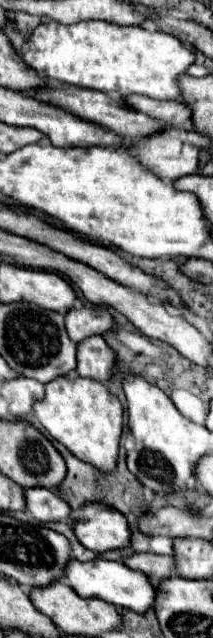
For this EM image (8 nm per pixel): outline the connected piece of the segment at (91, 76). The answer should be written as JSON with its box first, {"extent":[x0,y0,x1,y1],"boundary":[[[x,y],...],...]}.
{"extent":[21,20,195,100],"boundary":[[[85,20],[71,26],[57,22],[39,24],[29,36],[21,58],[41,76],[77,88],[113,92],[121,98],[143,94],[157,100],[179,100],[181,88],[177,80],[195,62],[195,52],[165,32],[149,32],[145,28],[119,26],[103,20]]]}

